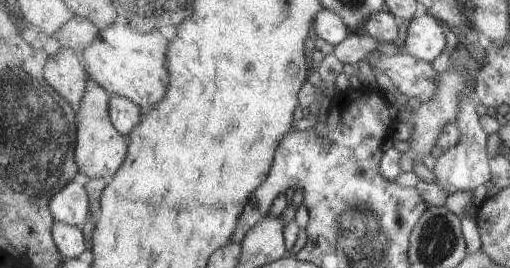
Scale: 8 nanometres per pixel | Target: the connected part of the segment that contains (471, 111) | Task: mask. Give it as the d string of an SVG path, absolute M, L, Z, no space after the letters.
M479 70L479 74L477 74L477 77L474 78L475 81L472 82L472 89L470 90L470 93L464 98L460 100L460 116L458 118L458 122L457 124L459 125L459 128L461 129L461 138L460 141L455 145L452 146L451 148L448 148L446 151L444 151L433 163L431 163L431 168L435 174L435 182L437 183L437 185L439 186L439 188L443 189L447 194L453 194L453 192L457 192L457 190L461 190L461 191L474 191L474 192L481 192L481 184L483 185L487 185L491 183L492 180L492 165L491 165L491 158L492 158L492 154L489 151L488 148L488 141L487 141L487 132L485 132L484 126L480 123L480 118L482 116L479 116L479 114L477 114L477 105L480 103L478 98L477 98L477 94L476 94L476 90L478 88L478 76L480 75L480 70Z

